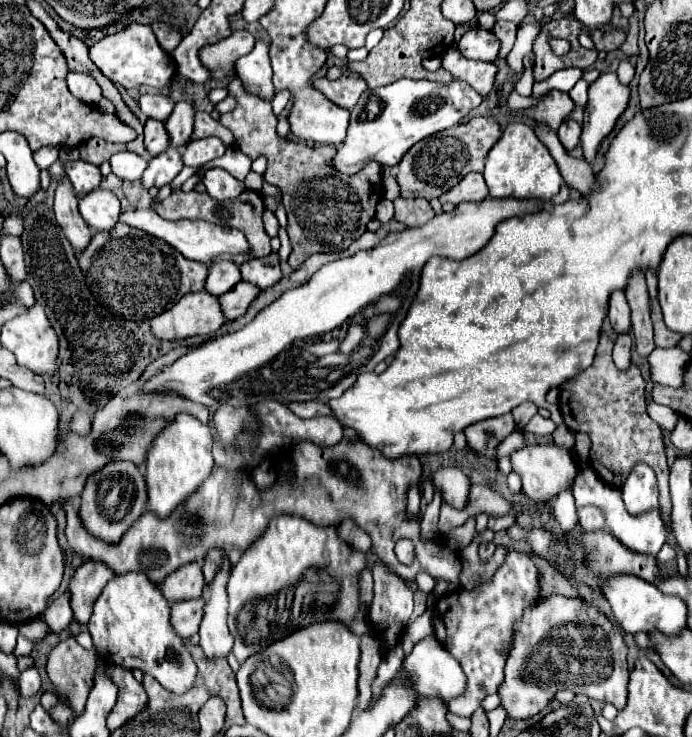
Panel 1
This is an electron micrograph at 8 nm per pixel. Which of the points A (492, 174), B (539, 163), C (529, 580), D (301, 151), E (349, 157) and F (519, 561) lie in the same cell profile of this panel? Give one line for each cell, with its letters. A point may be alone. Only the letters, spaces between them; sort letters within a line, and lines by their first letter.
A B
C F
D
E

